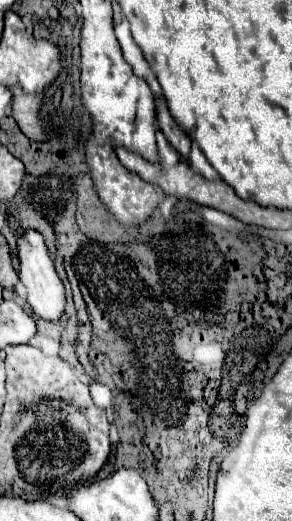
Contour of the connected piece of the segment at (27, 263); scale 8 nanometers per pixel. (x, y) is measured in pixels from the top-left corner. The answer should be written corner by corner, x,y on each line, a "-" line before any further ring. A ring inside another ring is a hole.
27,230
19,238
17,244
19,244
19,260
21,260
19,280
27,290
27,304
31,306
33,314
37,314
39,318
43,318
47,322
61,320
63,314
65,314
65,300
63,300
65,290
63,290
63,284
61,284
61,280
59,280
59,276
55,272
53,258
49,256
49,250
45,246
43,236
37,230

